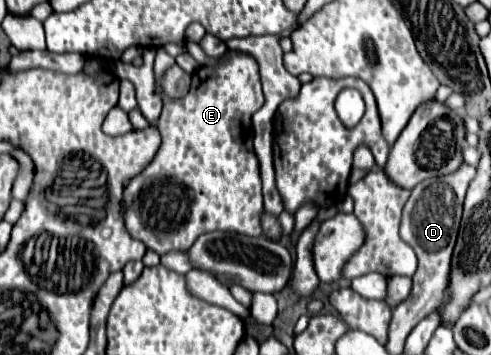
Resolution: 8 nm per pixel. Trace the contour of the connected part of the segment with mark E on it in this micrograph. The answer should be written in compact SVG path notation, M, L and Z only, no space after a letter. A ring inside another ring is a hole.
M228 50L214 66L200 66L192 74L190 92L174 102L166 102L158 118L162 146L154 160L138 176L130 178L124 186L124 226L132 238L144 242L148 250L166 254L172 250L188 250L192 242L206 232L226 230L246 236L262 236L262 184L258 160L252 148L252 114L262 108L264 96L260 86L258 64L250 54ZM184 196L188 214L184 222Z

